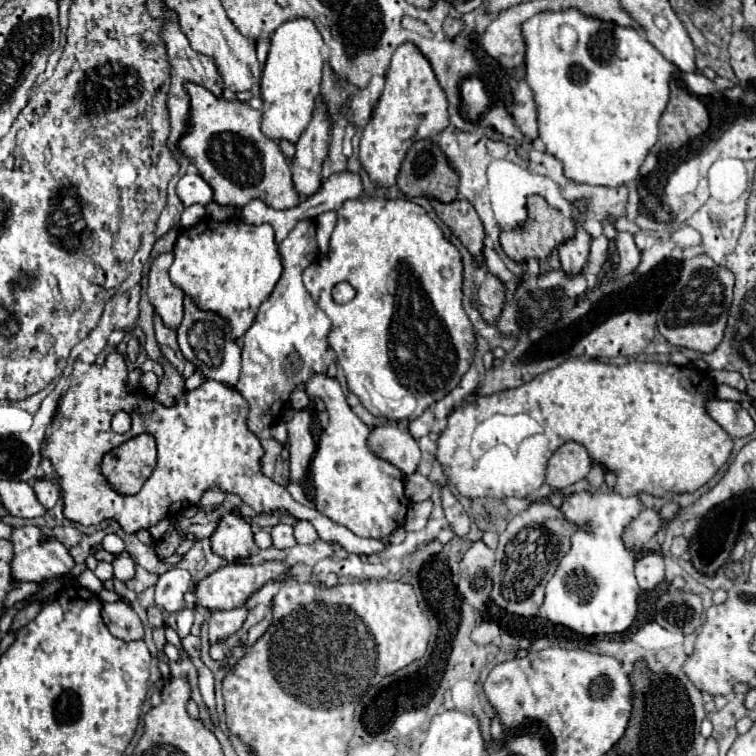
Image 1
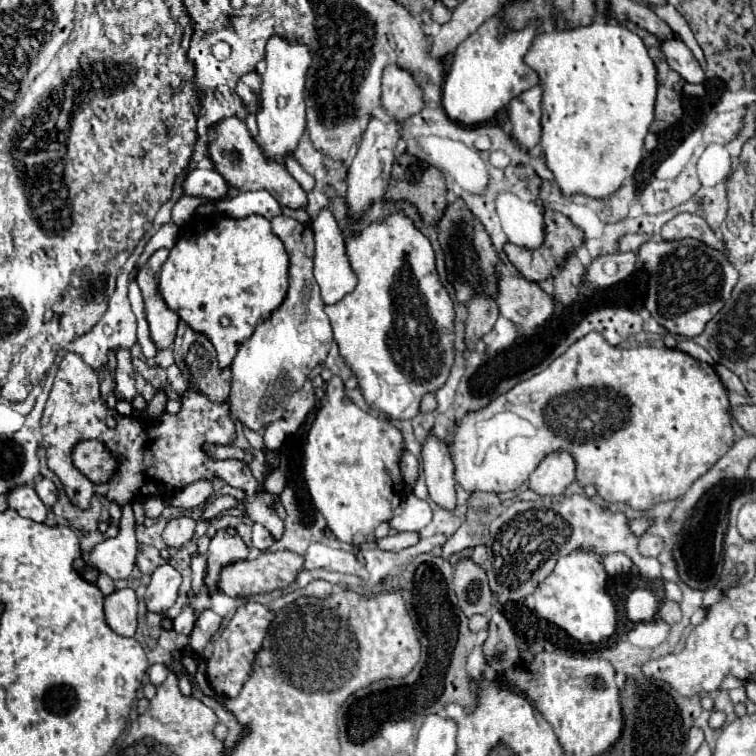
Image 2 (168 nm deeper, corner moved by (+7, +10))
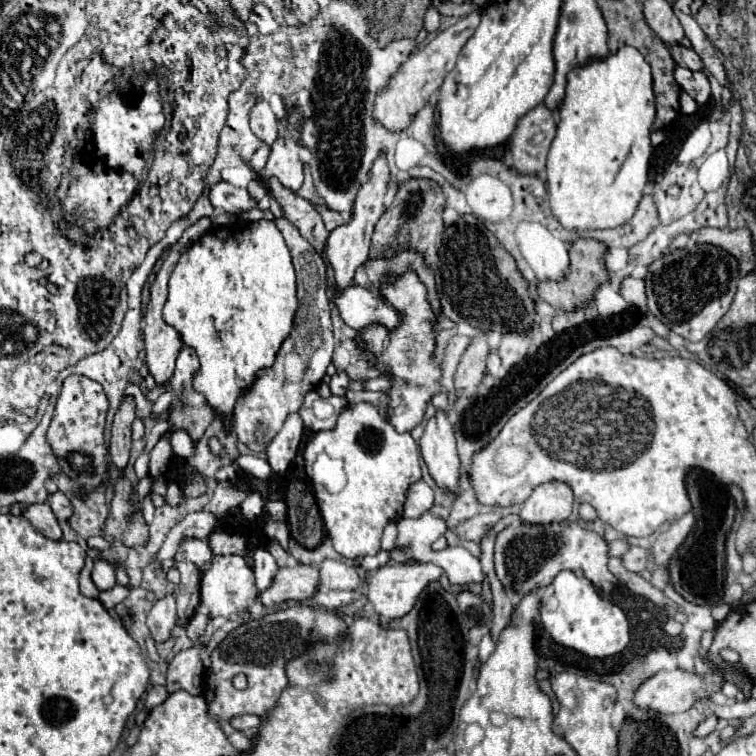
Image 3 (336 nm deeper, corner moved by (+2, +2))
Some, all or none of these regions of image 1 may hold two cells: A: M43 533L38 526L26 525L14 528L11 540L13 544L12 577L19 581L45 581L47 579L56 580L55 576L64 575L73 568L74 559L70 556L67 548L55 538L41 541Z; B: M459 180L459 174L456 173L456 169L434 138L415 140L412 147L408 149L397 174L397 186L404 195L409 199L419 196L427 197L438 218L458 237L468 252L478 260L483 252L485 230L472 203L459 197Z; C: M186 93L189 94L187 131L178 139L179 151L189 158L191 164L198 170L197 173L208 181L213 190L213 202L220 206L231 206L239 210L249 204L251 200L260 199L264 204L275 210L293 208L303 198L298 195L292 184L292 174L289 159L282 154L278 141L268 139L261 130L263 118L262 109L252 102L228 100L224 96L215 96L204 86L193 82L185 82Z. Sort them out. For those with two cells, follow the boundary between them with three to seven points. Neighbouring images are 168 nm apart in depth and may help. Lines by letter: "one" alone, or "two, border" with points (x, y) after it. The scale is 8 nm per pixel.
A: one
B: two, border (459, 198), (446, 202), (436, 197), (429, 199)
C: one

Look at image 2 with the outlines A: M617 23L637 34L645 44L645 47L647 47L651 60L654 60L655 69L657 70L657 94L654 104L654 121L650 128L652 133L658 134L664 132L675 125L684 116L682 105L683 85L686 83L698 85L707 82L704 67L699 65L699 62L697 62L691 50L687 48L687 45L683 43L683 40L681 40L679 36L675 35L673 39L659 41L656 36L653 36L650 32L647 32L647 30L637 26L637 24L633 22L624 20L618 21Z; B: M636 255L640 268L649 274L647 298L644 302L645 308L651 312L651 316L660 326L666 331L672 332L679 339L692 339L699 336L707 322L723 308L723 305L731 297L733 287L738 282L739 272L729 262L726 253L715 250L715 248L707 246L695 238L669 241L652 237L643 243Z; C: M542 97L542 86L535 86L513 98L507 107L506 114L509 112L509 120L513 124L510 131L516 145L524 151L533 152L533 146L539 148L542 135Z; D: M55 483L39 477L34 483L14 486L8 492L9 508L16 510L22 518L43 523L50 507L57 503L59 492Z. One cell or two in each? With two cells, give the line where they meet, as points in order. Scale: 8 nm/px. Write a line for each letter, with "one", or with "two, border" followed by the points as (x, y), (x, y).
A: two, border (661, 41), (661, 53), (668, 65), (685, 83)
B: one
C: one
D: two, border (34, 483), (33, 488), (36, 495), (49, 507)

